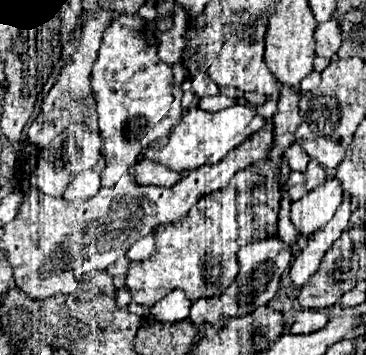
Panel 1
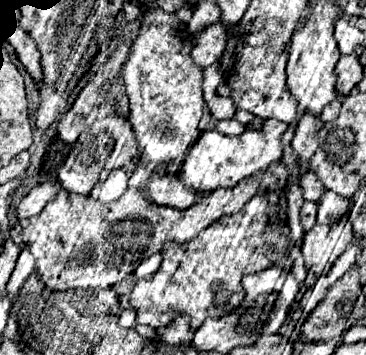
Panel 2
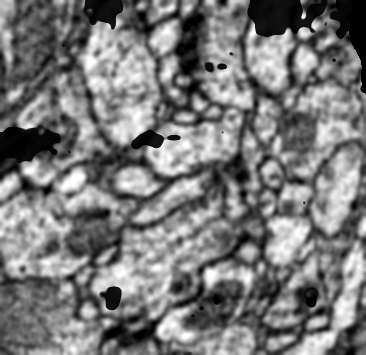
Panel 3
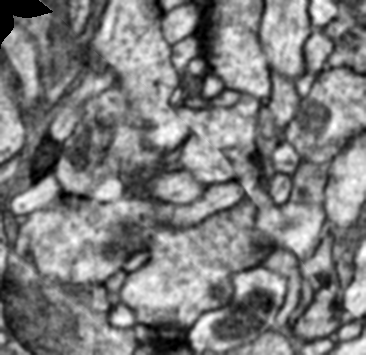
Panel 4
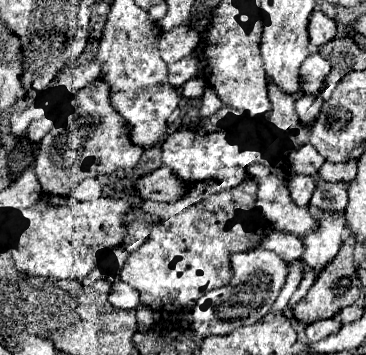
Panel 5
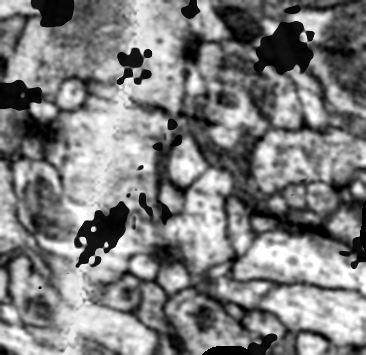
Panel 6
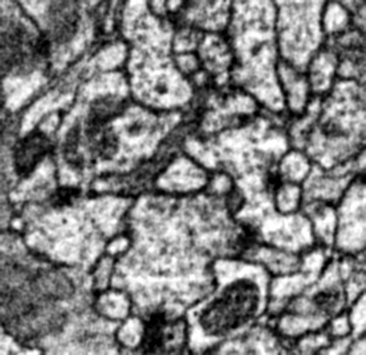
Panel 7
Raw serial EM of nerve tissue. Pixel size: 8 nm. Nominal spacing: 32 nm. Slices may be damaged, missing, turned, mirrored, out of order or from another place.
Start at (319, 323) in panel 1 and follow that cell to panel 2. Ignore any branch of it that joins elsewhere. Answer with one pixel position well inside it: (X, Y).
(314, 353)

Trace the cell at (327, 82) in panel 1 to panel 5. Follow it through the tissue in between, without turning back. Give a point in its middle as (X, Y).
(365, 107)

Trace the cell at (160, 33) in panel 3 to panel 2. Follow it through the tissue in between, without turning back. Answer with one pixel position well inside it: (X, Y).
(210, 43)

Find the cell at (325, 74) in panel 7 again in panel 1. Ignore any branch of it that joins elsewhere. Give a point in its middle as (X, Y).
(328, 38)

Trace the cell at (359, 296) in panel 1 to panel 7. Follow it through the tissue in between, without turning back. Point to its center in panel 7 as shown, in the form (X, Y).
(340, 326)

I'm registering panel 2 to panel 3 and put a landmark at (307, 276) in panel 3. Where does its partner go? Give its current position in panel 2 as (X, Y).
(347, 289)

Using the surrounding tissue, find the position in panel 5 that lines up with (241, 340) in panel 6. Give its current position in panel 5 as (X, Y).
(354, 79)

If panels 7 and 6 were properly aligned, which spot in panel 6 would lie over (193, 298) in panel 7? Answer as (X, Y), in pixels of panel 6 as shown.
(63, 175)

